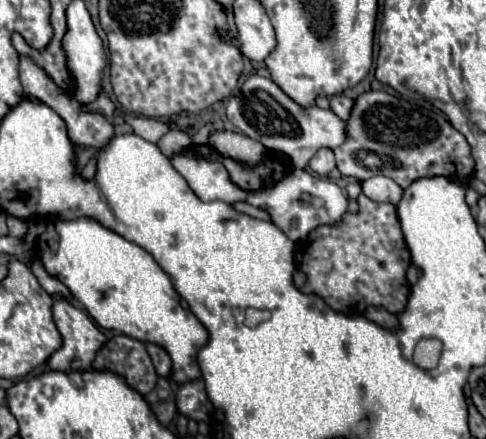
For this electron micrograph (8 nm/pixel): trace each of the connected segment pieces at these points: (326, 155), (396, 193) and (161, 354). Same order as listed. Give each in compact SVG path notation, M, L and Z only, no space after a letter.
M321 148L321 150L317 150L317 154L311 158L309 166L311 166L311 170L317 172L319 176L327 176L327 174L335 168L333 150L331 150L331 148Z
M373 176L363 182L363 192L375 202L397 204L403 198L403 188L387 176Z
M147 344L147 352L153 360L153 366L155 366L157 374L163 376L163 378L169 378L171 376L171 358L169 358L169 354L157 344Z

